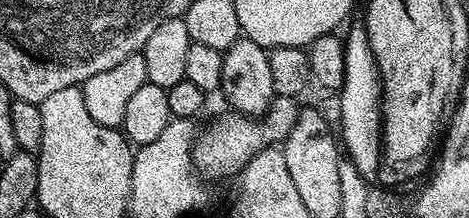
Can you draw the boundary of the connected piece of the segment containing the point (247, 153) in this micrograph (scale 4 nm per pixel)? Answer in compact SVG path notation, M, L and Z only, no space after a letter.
M276 95L271 107L262 117L252 118L237 113L227 113L201 130L192 144L192 165L205 180L220 179L223 175L237 176L260 150L283 144L294 129L302 107L291 95Z

